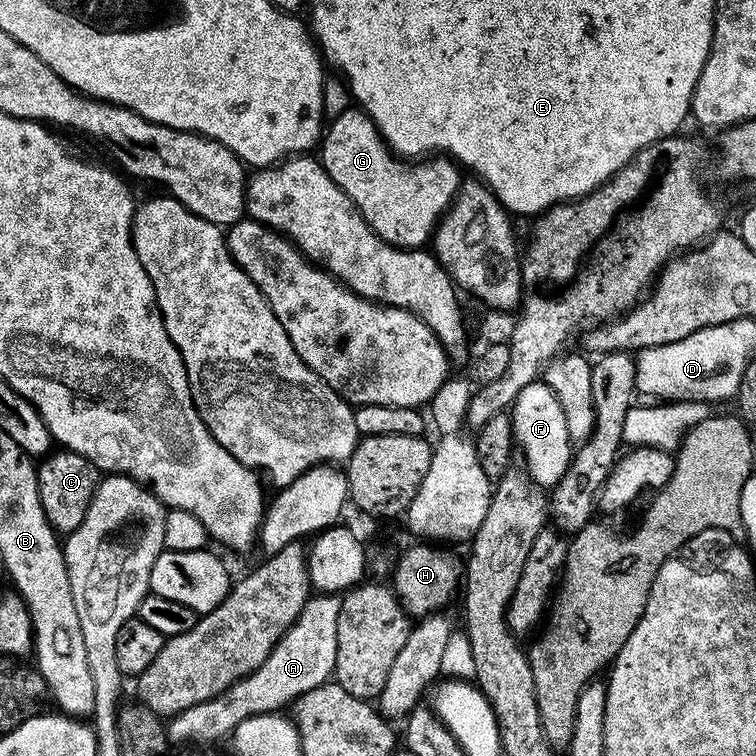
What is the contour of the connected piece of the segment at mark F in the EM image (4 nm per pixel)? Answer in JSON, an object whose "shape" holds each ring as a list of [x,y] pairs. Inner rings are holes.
{"shape":[[[537,382],[520,391],[510,409],[512,417],[512,435],[515,447],[524,455],[522,461],[531,480],[538,487],[551,490],[566,474],[572,461],[574,442],[570,438],[570,430],[566,430],[566,414],[562,414],[562,406],[558,406],[558,398],[550,390],[550,386]]]}

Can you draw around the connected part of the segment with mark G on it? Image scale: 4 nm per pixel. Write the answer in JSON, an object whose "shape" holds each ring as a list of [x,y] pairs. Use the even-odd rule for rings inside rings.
{"shape":[[[359,106],[347,108],[330,121],[322,136],[318,159],[326,174],[366,218],[374,234],[395,248],[423,249],[462,183],[461,169],[447,155],[436,154],[415,162],[397,158]]]}

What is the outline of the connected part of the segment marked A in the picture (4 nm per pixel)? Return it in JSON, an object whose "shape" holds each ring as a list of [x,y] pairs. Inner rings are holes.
{"shape":[[[336,594],[313,595],[306,602],[302,612],[298,614],[296,621],[290,626],[290,630],[286,630],[286,634],[274,646],[274,650],[270,650],[266,662],[262,662],[262,666],[258,666],[258,670],[246,674],[222,694],[218,694],[206,702],[198,702],[198,706],[190,706],[167,721],[166,731],[169,741],[173,745],[184,743],[208,744],[211,740],[218,739],[219,736],[231,737],[233,730],[242,722],[246,722],[246,718],[279,713],[281,710],[295,704],[302,694],[329,683],[333,679],[336,670],[340,601],[341,597]]]}

